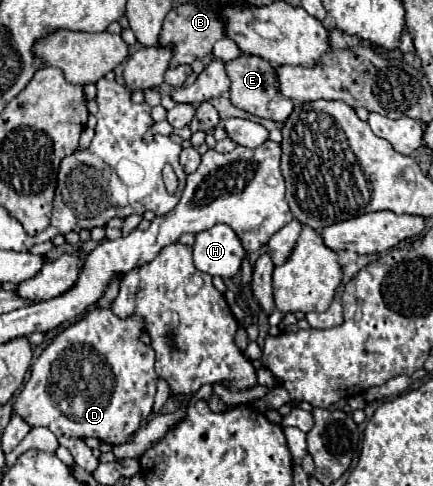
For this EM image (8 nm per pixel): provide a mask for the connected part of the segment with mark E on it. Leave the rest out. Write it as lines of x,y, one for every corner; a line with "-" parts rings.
243,54
237,60
227,62
225,68
227,68
227,74
231,78
231,88
229,88
231,96
229,98
237,108
241,108
241,110
245,110
245,112
249,112
257,118
267,118
267,120
273,120
273,122
285,122
289,118
295,104
279,94
275,66
271,66
263,58

